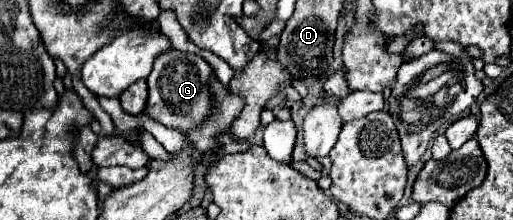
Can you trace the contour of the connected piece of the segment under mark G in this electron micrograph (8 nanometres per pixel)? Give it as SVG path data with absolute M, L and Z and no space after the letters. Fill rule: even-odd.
M177 48L165 50L165 54L159 54L155 58L153 70L147 76L149 98L143 114L161 122L167 128L177 128L183 134L195 130L209 120L209 114L213 114L213 96L209 92L209 80L213 78L213 68L199 54L181 52Z

